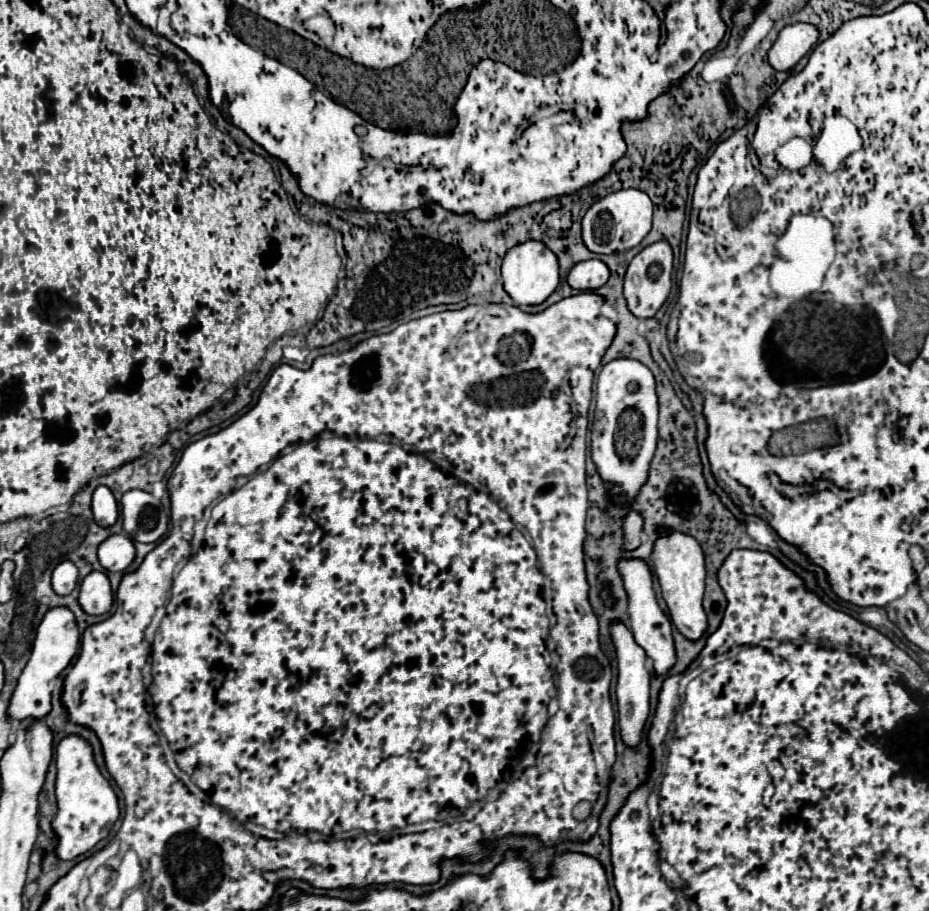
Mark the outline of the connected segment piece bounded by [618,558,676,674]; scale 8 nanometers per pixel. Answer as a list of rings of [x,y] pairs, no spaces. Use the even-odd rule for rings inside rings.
[[[620,558],[618,572],[622,576],[624,590],[628,594],[628,624],[634,632],[634,638],[654,660],[656,674],[666,674],[676,660],[674,642],[672,642],[672,622],[658,606],[654,586],[652,586],[652,568],[648,566],[648,562],[640,562],[640,558]]]

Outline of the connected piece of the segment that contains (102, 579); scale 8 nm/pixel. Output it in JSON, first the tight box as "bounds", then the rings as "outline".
{"bounds":[78,572,114,614],"outline":[[[90,572],[80,584],[78,602],[86,614],[106,614],[112,608],[114,596],[104,572]]]}

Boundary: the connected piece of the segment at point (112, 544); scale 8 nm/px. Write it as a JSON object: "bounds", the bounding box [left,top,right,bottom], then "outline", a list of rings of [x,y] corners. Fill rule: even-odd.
{"bounds":[98,534,134,572],"outline":[[[112,534],[98,546],[98,560],[110,572],[126,570],[134,556],[134,542],[126,534]]]}

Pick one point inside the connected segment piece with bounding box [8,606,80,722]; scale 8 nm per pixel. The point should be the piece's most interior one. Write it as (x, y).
(57, 637)

